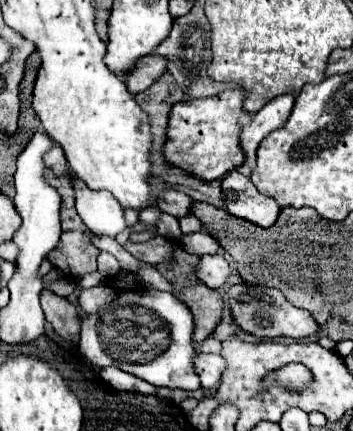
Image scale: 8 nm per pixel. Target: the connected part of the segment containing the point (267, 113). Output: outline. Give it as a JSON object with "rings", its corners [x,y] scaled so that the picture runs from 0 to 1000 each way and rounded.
{"rings":[[[827,218],[788,223],[788,227],[765,232],[737,260],[725,260],[720,274],[708,278],[708,288],[697,288],[686,297],[680,334],[697,353],[697,381],[708,390],[725,385],[725,348],[731,348],[737,329],[765,306],[776,306],[776,302],[788,302],[810,288],[810,278],[822,274],[827,251],[833,251],[833,223]]]}

